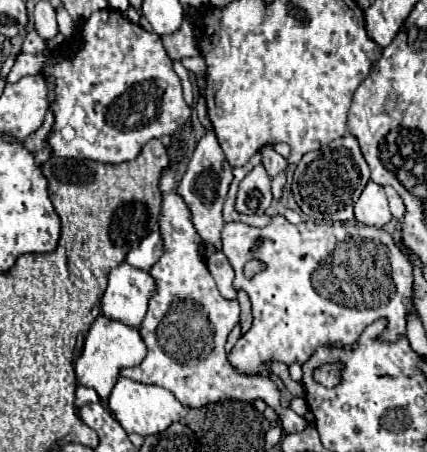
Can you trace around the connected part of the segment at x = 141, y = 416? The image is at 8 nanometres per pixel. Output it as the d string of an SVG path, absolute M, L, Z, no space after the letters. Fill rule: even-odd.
M123 376L117 380L107 404L127 434L137 432L141 436L149 436L149 434L157 434L157 432L167 430L167 426L171 422L183 420L187 410L189 410L169 390L153 386L153 384L141 384L141 382L123 378Z

